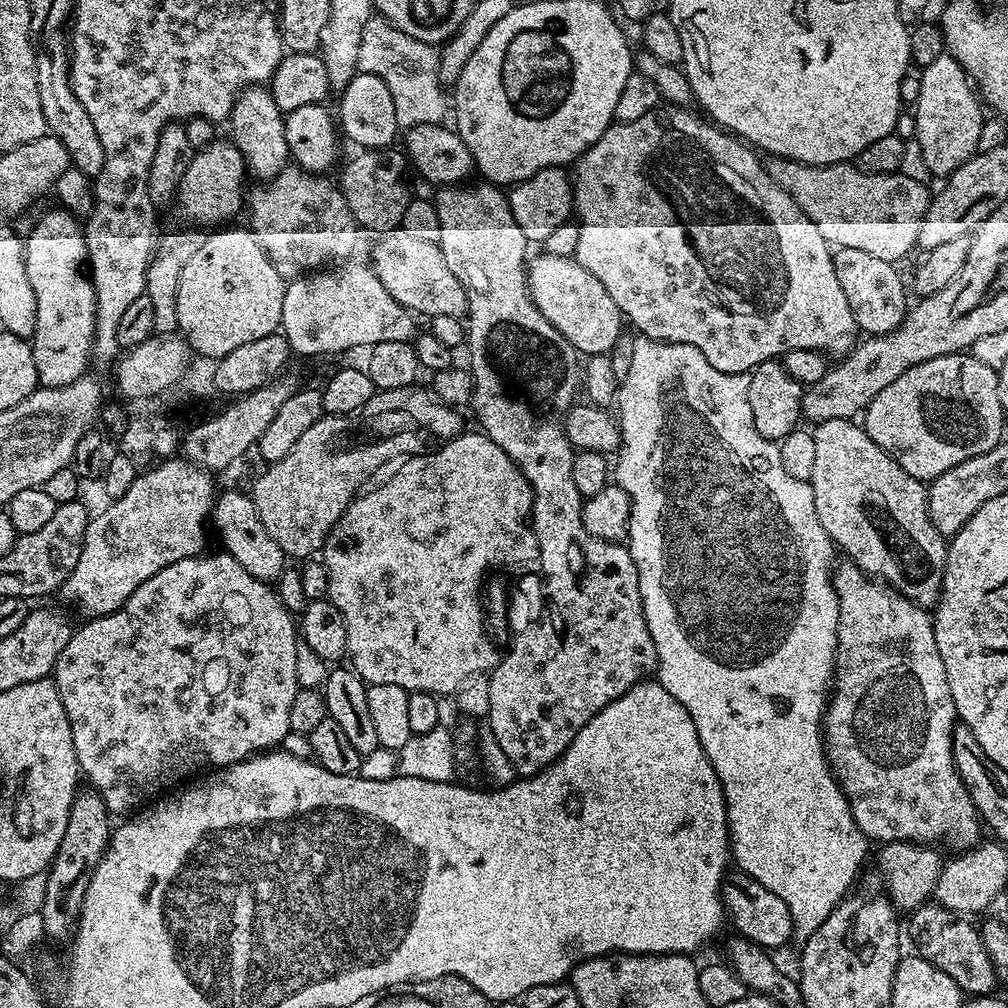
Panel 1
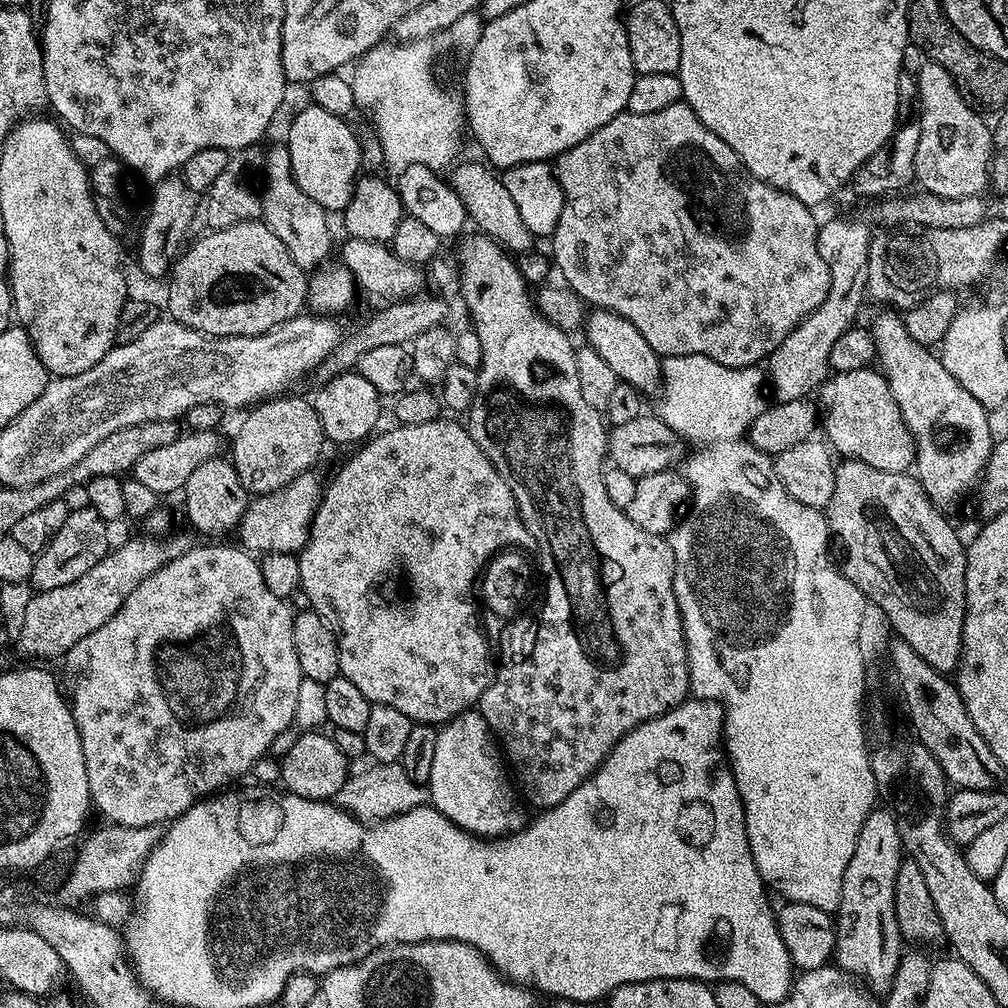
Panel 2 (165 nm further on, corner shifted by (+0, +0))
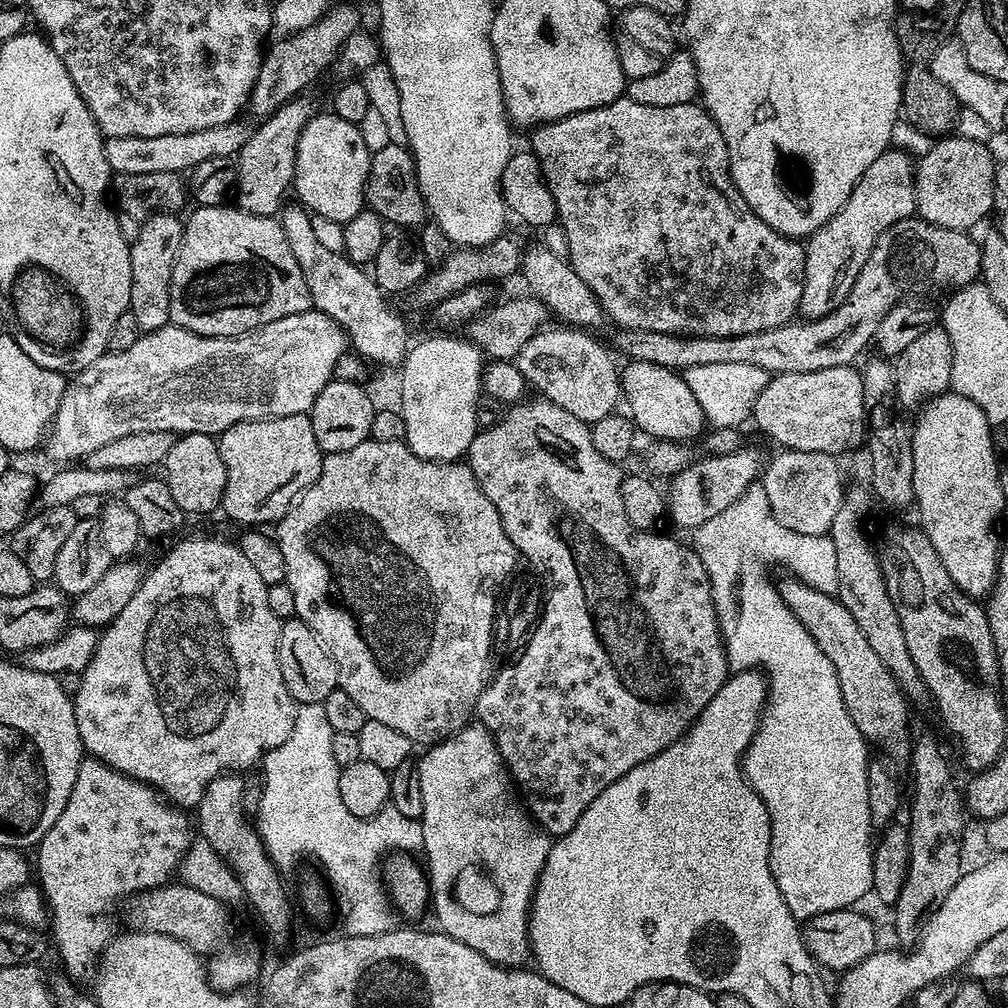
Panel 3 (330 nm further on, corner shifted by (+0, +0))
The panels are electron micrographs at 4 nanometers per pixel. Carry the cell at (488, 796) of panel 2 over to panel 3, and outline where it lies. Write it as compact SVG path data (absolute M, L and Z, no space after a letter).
M470 722L465 728L460 728L457 730L453 736L446 738L440 744L431 745L427 749L428 752L425 754L421 760L418 760L418 782L422 782L422 810L424 811L423 816L420 817L419 822L422 826L422 838L424 839L424 847L422 849L423 855L428 855L428 864L426 863L426 875L428 877L428 887L430 889L430 912L436 915L436 920L438 923L439 931L445 932L450 938L458 938L458 942L462 942L466 946L470 946L470 950L476 950L478 954L483 956L490 961L492 964L502 964L505 966L520 966L525 963L524 959L527 961L530 956L530 949L528 946L528 909L532 907L532 893L536 890L536 879L540 876L540 871L542 866L546 866L546 858L550 854L554 840L553 837L549 836L535 820L532 819L527 807L518 799L517 789L514 787L514 781L508 774L508 768L504 765L504 759L502 754L498 750L498 746L494 742L494 738L490 734L490 730L485 724L479 722Z

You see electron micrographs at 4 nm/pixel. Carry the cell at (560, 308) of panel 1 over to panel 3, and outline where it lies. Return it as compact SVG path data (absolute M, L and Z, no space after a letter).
M628 360L625 365L620 372L622 400L625 405L628 403L627 415L631 416L633 424L643 435L645 432L652 436L653 441L681 442L699 441L705 435L706 421L702 406L679 371L641 360Z

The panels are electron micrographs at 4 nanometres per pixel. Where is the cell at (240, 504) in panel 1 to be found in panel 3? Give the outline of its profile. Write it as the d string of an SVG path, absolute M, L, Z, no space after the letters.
M186 432L176 436L170 454L166 454L162 465L162 479L168 484L175 502L184 514L190 512L212 512L221 507L226 490L226 462L222 462L217 437Z

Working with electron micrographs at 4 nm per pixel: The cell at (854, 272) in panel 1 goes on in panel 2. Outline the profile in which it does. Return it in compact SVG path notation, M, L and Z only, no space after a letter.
M892 310L884 311L888 312L882 313L873 324L870 324L878 368L884 373L890 386L890 394L894 394L894 402L898 406L900 417L906 422L912 440L916 444L914 475L919 480L922 490L926 490L930 502L938 509L949 510L948 508L954 507L971 488L973 491L979 485L984 467L988 465L994 443L987 422L989 409L984 408L982 402L978 402L978 398L974 398L957 382L929 345L919 344L914 342L914 338L910 338L910 330L906 330L903 315Z

